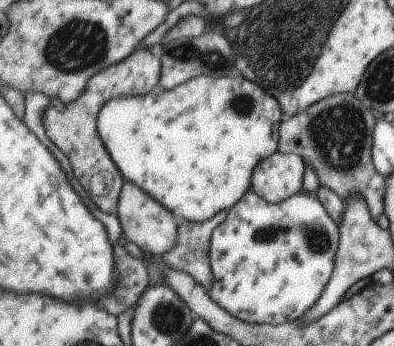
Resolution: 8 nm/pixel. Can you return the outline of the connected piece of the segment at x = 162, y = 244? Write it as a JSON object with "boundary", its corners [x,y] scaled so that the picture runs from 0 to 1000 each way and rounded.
{"boundary":[[[320,526],[312,535],[294,618],[307,645],[312,685],[320,697],[345,705],[365,731],[414,746],[421,728],[444,714],[459,639],[424,595],[396,581],[396,572],[355,538],[335,526]]]}

